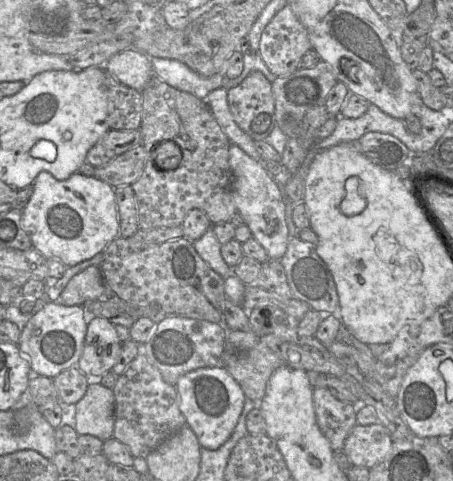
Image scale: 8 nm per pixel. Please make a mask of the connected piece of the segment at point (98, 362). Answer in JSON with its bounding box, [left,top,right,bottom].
[79,316,121,377]

